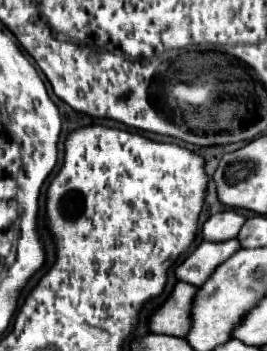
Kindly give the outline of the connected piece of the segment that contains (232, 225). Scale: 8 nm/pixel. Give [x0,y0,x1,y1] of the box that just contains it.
[202,210,246,242]

